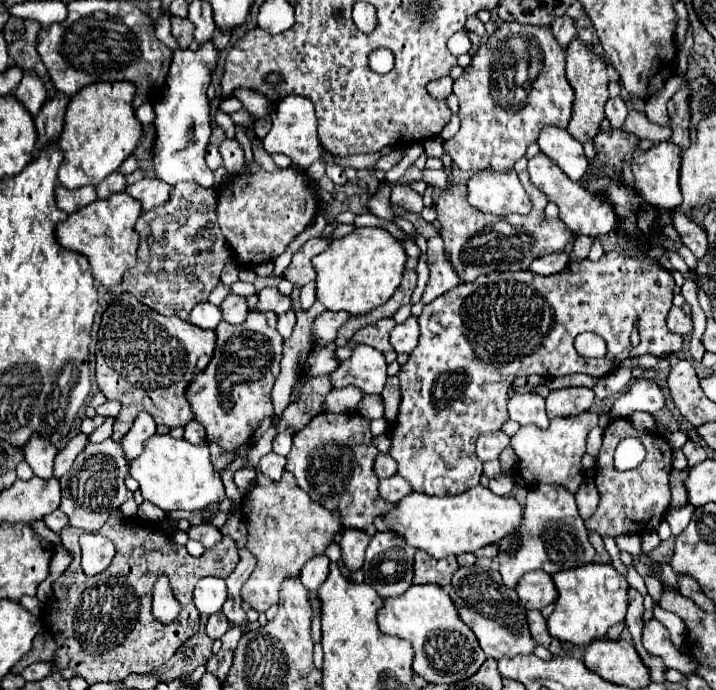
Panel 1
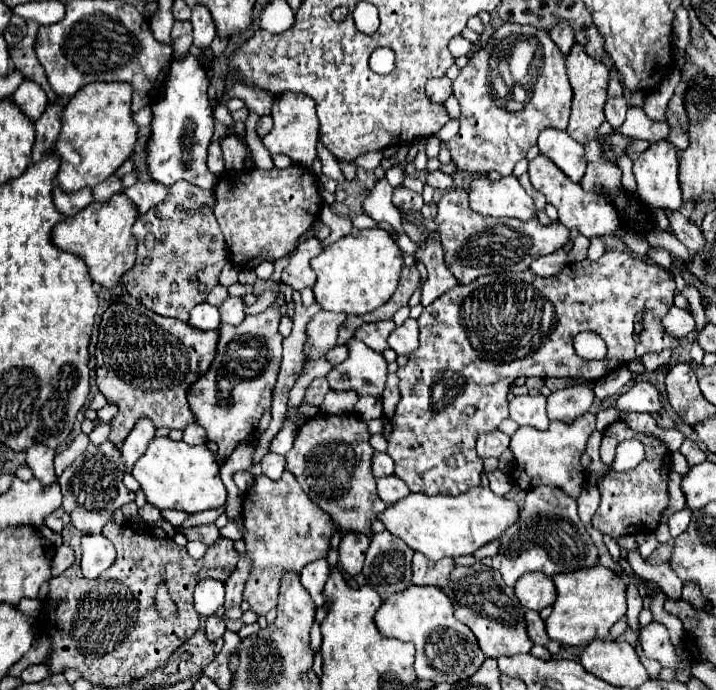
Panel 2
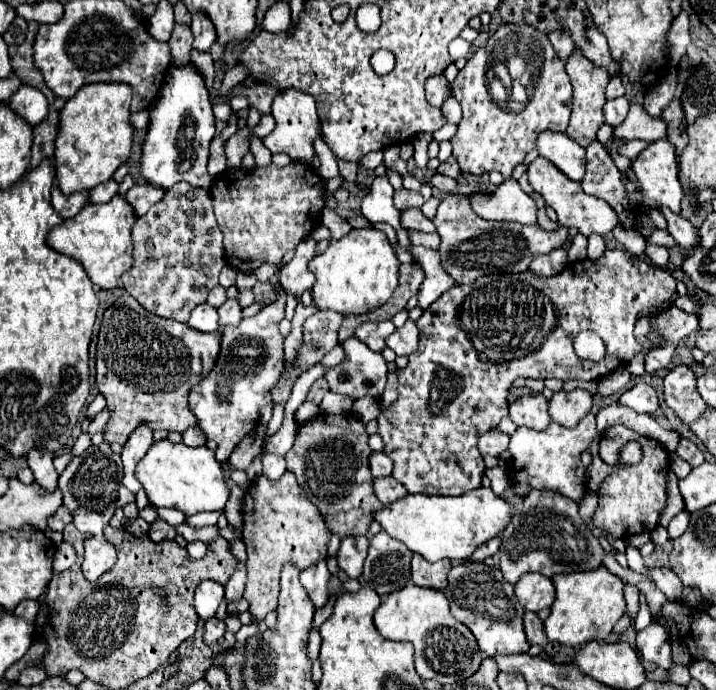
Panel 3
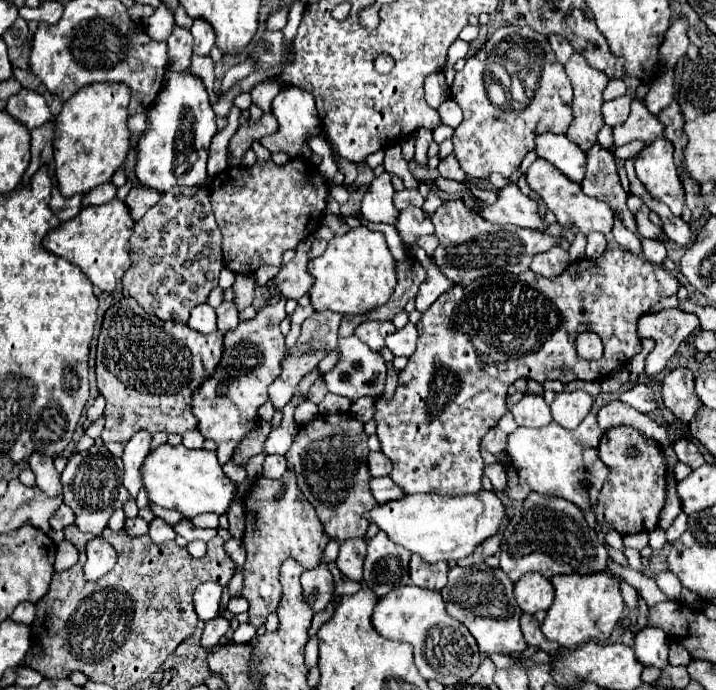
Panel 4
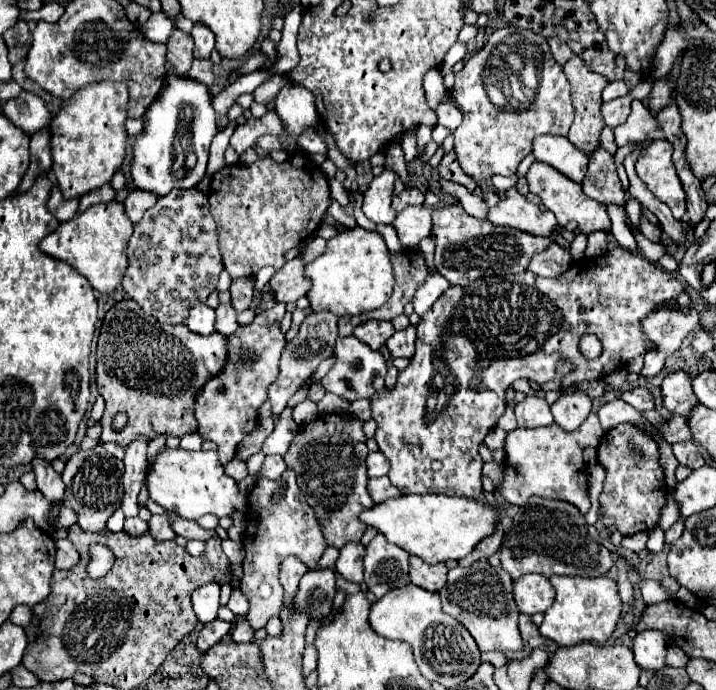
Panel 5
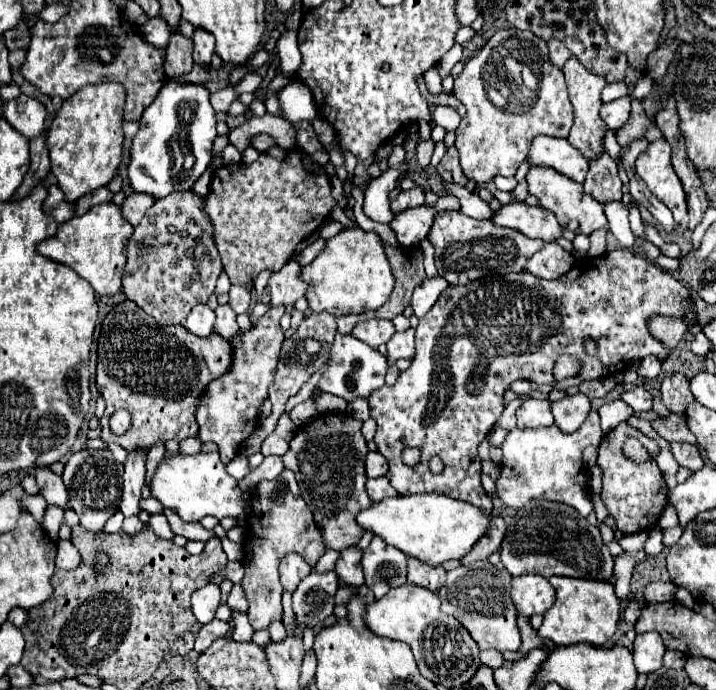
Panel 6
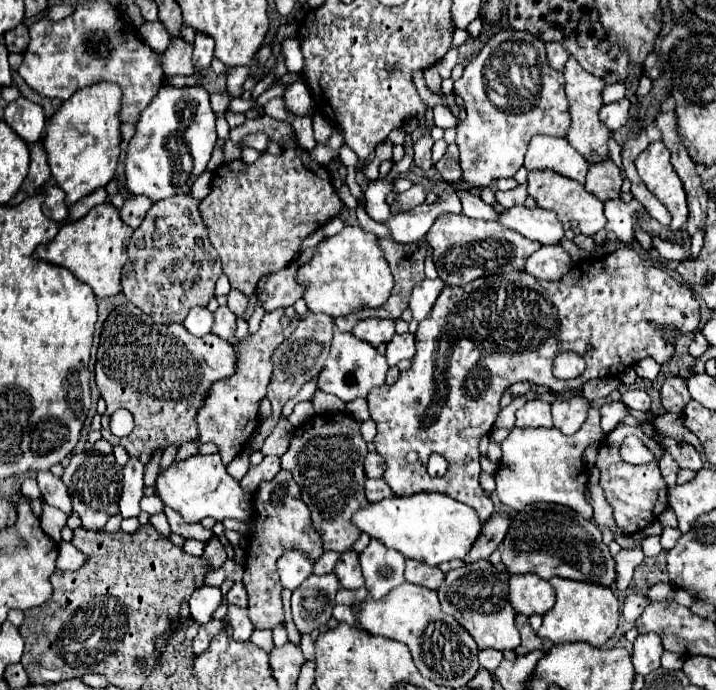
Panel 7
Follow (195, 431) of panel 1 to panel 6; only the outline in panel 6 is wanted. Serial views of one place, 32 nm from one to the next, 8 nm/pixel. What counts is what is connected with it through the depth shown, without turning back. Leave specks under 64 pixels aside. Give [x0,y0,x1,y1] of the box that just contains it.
[180,436,202,454]

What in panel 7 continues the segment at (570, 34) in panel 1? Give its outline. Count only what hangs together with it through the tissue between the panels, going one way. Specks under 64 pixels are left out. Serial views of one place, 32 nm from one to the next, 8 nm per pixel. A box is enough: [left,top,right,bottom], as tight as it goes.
[546,42,570,70]

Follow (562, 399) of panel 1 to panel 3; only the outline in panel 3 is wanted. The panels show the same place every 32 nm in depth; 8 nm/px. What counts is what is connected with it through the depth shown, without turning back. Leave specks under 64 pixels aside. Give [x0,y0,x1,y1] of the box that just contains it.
[548,388,592,428]

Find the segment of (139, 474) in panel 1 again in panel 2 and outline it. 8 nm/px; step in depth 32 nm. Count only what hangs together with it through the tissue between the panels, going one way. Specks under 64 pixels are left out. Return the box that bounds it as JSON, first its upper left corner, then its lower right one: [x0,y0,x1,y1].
[132,436,226,514]

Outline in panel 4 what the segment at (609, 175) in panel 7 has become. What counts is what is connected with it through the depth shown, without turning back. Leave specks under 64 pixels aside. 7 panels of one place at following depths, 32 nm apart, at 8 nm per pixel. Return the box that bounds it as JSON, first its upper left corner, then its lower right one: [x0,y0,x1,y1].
[582,142,636,232]

